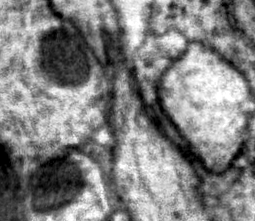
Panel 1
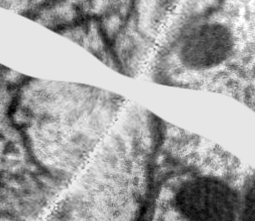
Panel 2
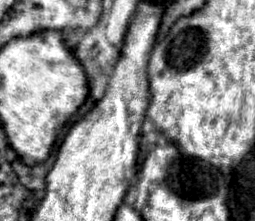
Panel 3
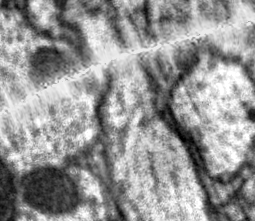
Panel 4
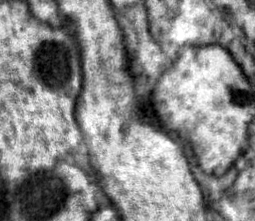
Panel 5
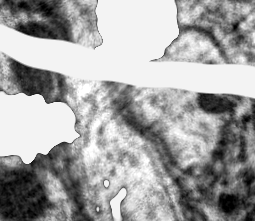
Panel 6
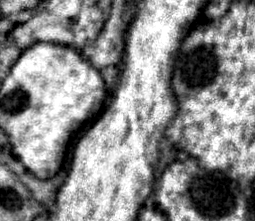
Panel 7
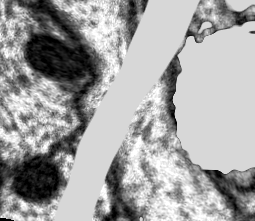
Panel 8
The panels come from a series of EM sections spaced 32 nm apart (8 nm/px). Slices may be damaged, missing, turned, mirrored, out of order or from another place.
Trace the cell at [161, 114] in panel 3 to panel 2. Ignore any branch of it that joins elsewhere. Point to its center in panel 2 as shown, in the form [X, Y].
[234, 70]

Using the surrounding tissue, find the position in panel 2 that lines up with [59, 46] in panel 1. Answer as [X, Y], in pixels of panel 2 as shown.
[211, 36]

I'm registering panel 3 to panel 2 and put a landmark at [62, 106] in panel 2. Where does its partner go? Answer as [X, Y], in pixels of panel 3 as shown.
[34, 83]

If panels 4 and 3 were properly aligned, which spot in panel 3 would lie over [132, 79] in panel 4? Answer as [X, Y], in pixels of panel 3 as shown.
[127, 66]

